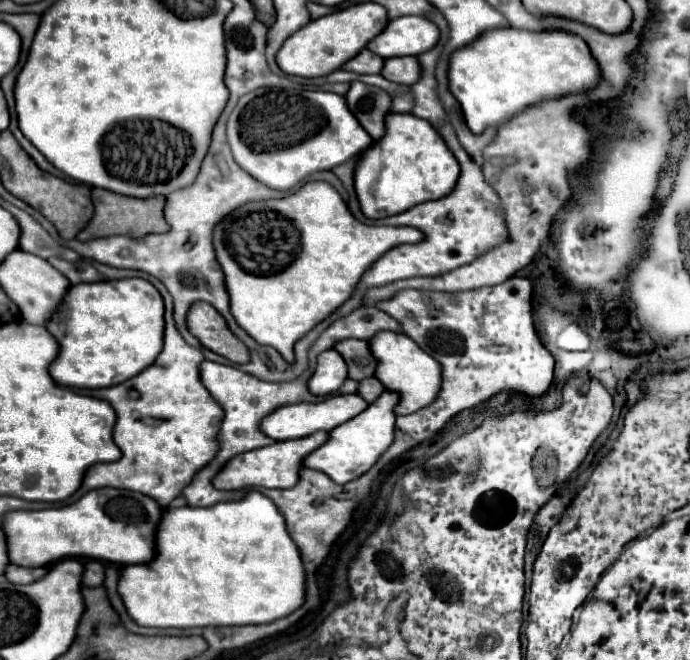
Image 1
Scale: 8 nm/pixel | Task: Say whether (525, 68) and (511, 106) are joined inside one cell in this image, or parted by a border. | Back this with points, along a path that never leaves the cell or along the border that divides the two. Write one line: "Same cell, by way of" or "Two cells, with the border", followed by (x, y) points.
Same cell, by way of (510, 87)

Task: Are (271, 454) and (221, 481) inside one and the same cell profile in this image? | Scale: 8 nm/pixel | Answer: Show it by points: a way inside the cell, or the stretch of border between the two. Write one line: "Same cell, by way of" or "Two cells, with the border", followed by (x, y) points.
Same cell, by way of (259, 474)

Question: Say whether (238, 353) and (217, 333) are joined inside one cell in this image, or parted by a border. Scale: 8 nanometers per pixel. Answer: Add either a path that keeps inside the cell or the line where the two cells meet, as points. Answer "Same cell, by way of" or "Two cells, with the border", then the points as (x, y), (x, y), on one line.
Same cell, by way of (230, 342)

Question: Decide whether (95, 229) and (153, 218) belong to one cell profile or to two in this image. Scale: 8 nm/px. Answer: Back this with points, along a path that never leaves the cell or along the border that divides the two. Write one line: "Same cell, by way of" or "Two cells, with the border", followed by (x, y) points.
Same cell, by way of (124, 224)

